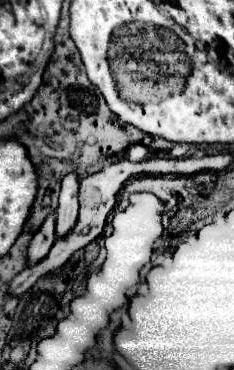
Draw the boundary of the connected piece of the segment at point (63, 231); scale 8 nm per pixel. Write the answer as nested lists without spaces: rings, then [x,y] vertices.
[[[71,172],[63,178],[61,194],[59,194],[59,208],[57,208],[57,238],[65,238],[77,224],[79,214],[79,174]]]

